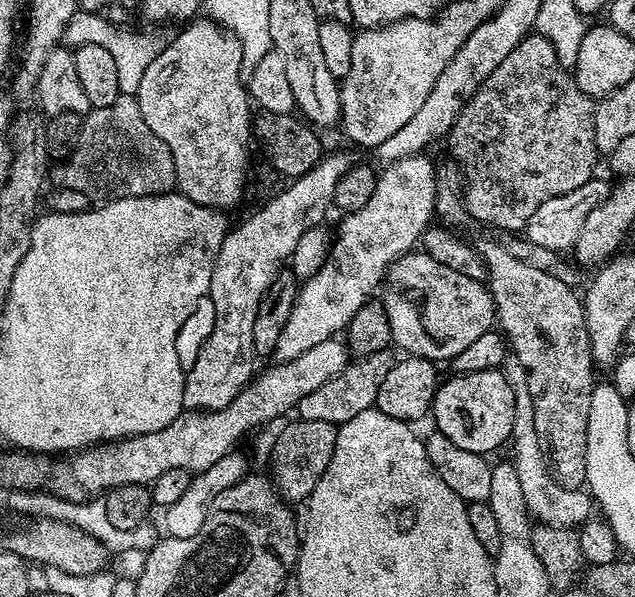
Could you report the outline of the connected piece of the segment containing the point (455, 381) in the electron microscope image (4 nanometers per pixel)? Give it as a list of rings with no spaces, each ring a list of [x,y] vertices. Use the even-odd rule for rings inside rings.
[[[494,368],[485,372],[465,372],[452,374],[441,383],[436,390],[436,397],[432,403],[430,420],[433,420],[435,431],[441,432],[454,446],[462,446],[462,450],[470,450],[481,454],[489,454],[495,448],[500,448],[509,443],[511,426],[514,423],[514,395],[509,383],[503,378],[503,374]]]

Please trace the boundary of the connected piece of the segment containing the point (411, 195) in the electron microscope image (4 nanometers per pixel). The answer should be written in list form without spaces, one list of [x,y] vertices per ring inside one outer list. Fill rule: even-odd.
[[[419,154],[416,156],[404,157],[392,163],[385,163],[382,168],[384,169],[384,173],[381,171],[376,177],[374,194],[370,194],[370,202],[366,202],[366,206],[362,206],[362,210],[349,212],[343,217],[344,221],[341,222],[340,229],[334,232],[334,235],[331,237],[328,245],[328,257],[322,262],[322,266],[314,275],[307,277],[307,279],[299,285],[296,293],[296,301],[290,310],[290,318],[286,318],[286,326],[282,326],[282,334],[278,337],[278,346],[274,353],[277,361],[283,362],[285,360],[298,358],[300,354],[306,354],[306,350],[310,350],[310,346],[318,346],[318,342],[326,342],[327,340],[333,339],[337,334],[343,333],[345,329],[347,329],[350,318],[354,318],[354,314],[358,314],[358,310],[361,306],[375,293],[372,291],[374,291],[375,288],[377,291],[377,289],[381,287],[388,267],[391,266],[399,256],[403,256],[405,252],[411,252],[417,247],[423,232],[433,223],[436,210],[436,193],[438,191],[438,183],[436,184],[436,168],[426,157],[427,155]]]

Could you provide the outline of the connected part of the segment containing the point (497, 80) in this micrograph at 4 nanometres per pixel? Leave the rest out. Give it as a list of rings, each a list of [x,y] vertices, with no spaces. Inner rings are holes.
[[[529,34],[521,43],[507,54],[506,58],[499,63],[498,68],[484,82],[480,88],[467,101],[464,108],[457,116],[452,128],[449,130],[446,140],[452,143],[448,152],[452,155],[452,160],[456,163],[456,168],[460,171],[460,176],[464,179],[462,187],[462,199],[464,208],[469,217],[480,224],[489,224],[492,228],[501,228],[504,234],[516,234],[527,229],[530,218],[534,218],[534,210],[542,206],[542,202],[550,202],[550,198],[558,198],[562,194],[570,194],[570,190],[578,190],[587,180],[593,179],[596,168],[598,153],[594,142],[594,114],[596,104],[593,97],[585,94],[578,86],[575,75],[569,69],[563,68],[559,64],[558,54],[555,53],[554,46],[545,37],[537,34]]]

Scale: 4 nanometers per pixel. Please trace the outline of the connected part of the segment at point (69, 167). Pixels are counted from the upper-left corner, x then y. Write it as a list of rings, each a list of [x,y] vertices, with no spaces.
[[[121,94],[110,106],[87,113],[70,151],[72,157],[54,168],[59,187],[85,194],[112,192],[108,194],[142,197],[160,196],[176,188],[174,158],[166,142],[146,126],[135,95]]]

